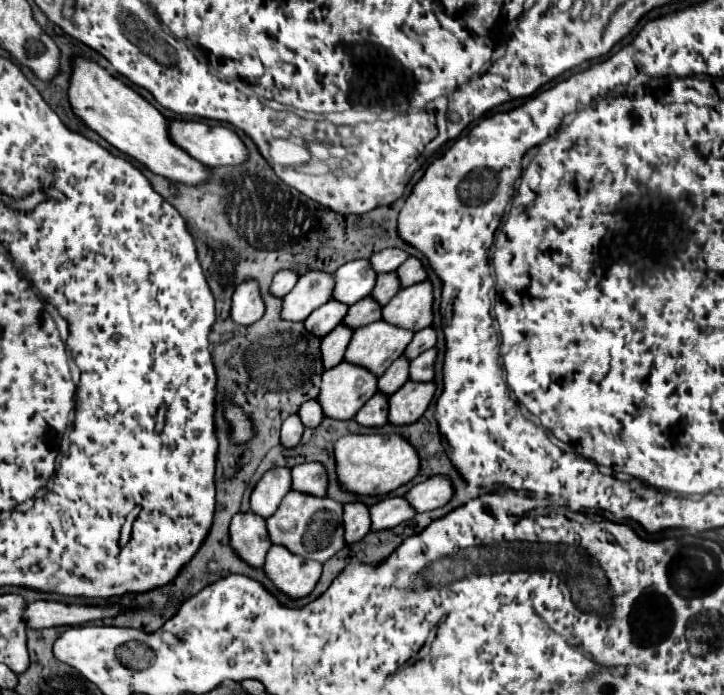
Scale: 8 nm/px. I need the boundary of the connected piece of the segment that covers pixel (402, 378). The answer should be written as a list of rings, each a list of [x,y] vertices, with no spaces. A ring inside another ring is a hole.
[[[403,356],[397,358],[397,360],[387,368],[387,372],[379,378],[377,390],[379,390],[381,394],[385,394],[385,396],[395,394],[395,392],[407,382],[407,364],[409,364],[409,360],[403,360]]]

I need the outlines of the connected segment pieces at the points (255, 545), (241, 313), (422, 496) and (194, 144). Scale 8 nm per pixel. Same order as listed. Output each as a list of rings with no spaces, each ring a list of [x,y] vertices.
[[[251,512],[235,514],[229,526],[229,546],[245,564],[251,568],[261,568],[265,554],[271,548],[265,520],[253,516]]]
[[[247,280],[247,284],[239,284],[239,288],[233,294],[231,320],[241,326],[251,326],[261,316],[263,316],[263,300],[259,288],[255,288],[255,282]]]
[[[433,476],[431,480],[413,486],[405,494],[405,500],[419,514],[419,512],[429,512],[445,506],[451,500],[451,496],[453,496],[453,488],[445,480],[445,476]]]
[[[169,120],[171,142],[205,166],[243,164],[247,148],[241,138],[225,126],[207,126],[197,120]]]

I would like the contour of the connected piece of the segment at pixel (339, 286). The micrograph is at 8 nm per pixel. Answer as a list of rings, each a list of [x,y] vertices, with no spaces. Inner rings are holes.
[[[353,260],[333,274],[335,286],[331,298],[341,304],[355,304],[371,294],[371,288],[375,286],[375,272],[371,272],[367,260]]]

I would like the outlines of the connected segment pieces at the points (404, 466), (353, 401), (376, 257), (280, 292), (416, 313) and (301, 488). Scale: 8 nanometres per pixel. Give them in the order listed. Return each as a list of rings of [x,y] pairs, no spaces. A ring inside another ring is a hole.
[[[349,434],[335,442],[337,480],[341,490],[357,496],[385,496],[413,480],[419,472],[415,450],[399,434]]]
[[[341,362],[339,366],[323,372],[317,402],[325,418],[351,420],[359,408],[375,396],[377,378],[371,372]]]
[[[387,248],[387,250],[381,250],[381,252],[373,254],[369,258],[369,264],[377,274],[383,274],[383,272],[395,272],[405,260],[407,260],[407,254],[403,250]]]
[[[277,272],[277,274],[273,276],[273,282],[271,282],[271,286],[269,286],[269,292],[271,292],[273,296],[277,296],[277,298],[283,298],[295,284],[297,284],[295,272]]]
[[[419,282],[411,288],[401,288],[383,308],[383,320],[419,332],[433,322],[433,288],[431,282]]]
[[[305,462],[291,470],[291,490],[311,494],[311,496],[325,496],[327,488],[327,474],[319,462]]]

